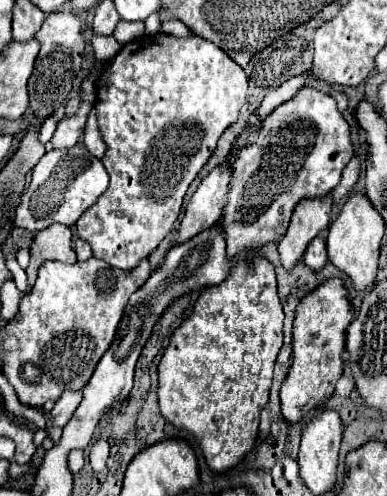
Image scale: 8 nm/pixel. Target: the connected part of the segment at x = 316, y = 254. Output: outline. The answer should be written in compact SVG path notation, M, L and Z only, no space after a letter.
M317 236L317 238L311 242L311 246L307 248L303 260L305 260L305 264L307 264L313 272L321 270L321 268L327 264L327 250L325 250L325 238L323 238L323 236Z

